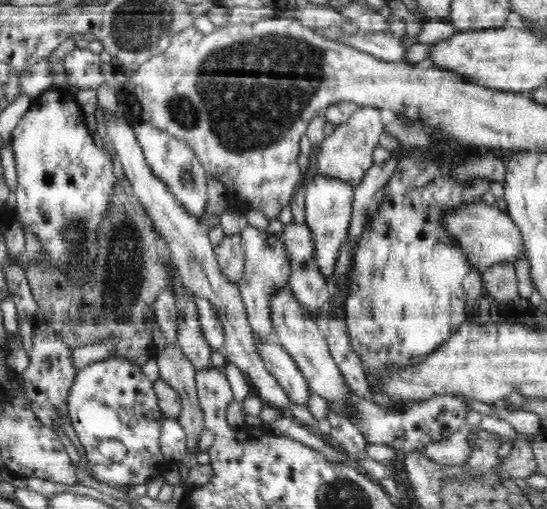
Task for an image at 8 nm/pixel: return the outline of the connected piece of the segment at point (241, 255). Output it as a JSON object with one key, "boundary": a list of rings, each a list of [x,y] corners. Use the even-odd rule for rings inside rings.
{"boundary":[[[240,233],[232,236],[224,235],[219,244],[214,247],[214,253],[226,279],[237,285],[245,267],[245,250],[240,240]]]}

